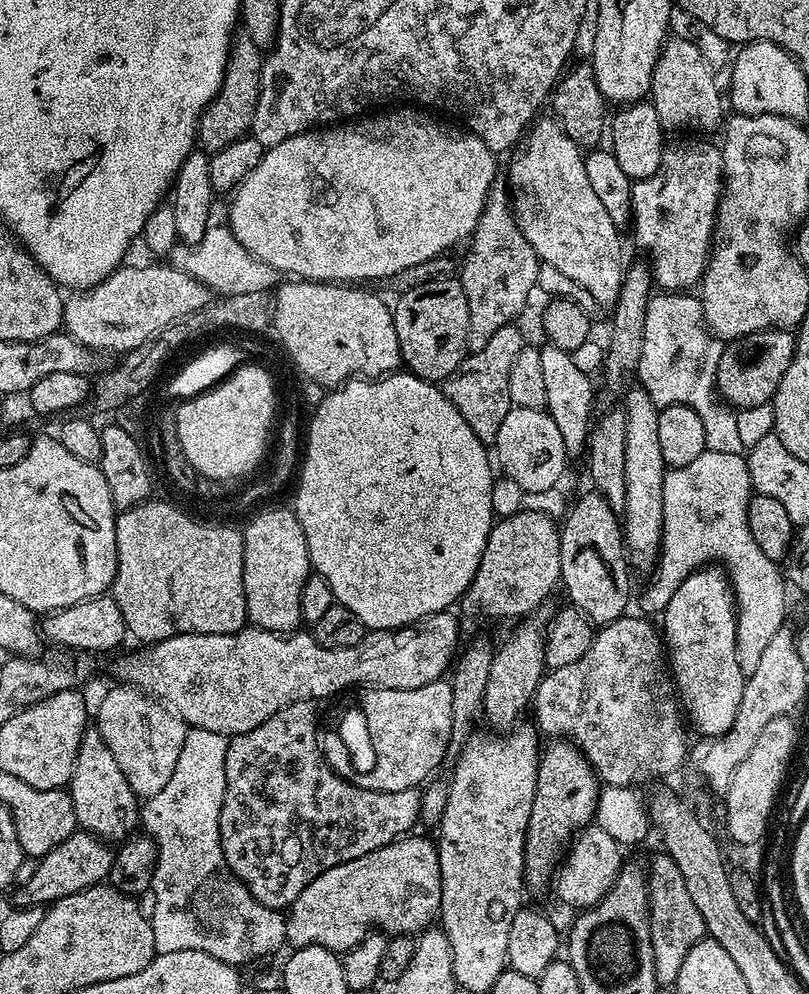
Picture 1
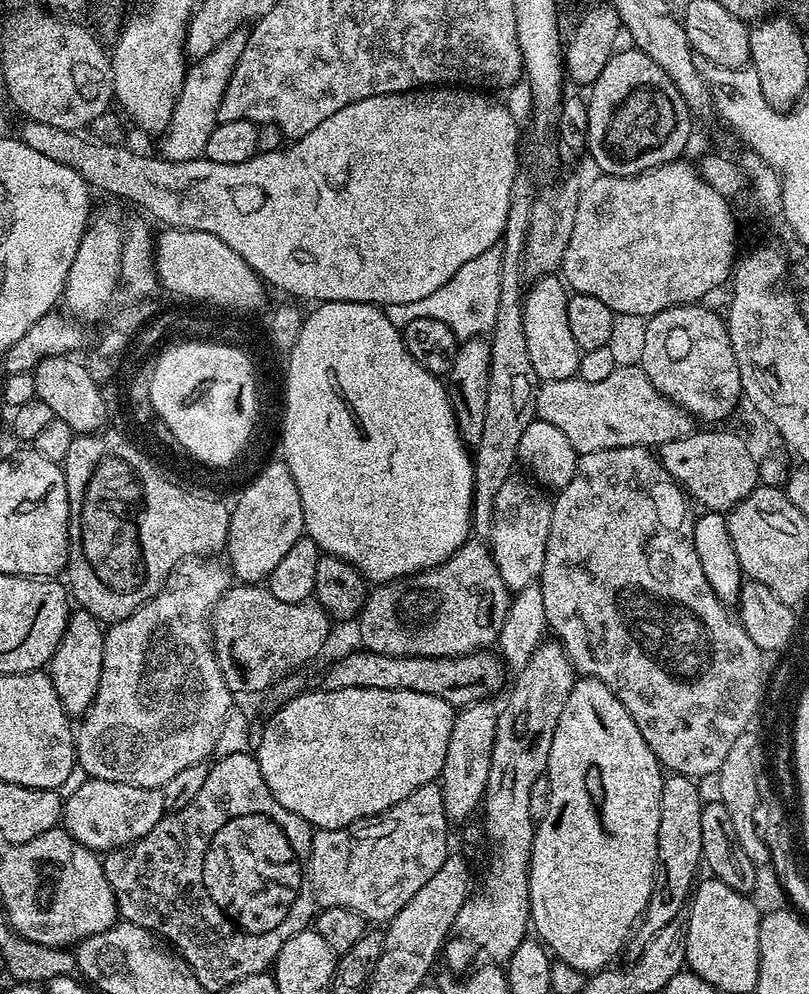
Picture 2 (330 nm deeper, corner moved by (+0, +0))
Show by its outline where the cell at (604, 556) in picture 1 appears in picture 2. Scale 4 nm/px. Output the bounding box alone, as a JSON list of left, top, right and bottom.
[528,676,666,974]

